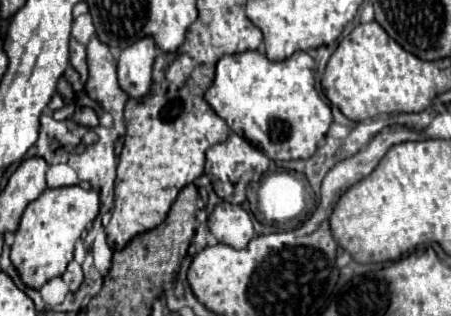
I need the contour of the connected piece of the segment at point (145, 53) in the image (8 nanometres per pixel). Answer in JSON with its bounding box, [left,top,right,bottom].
[117,37,157,99]

